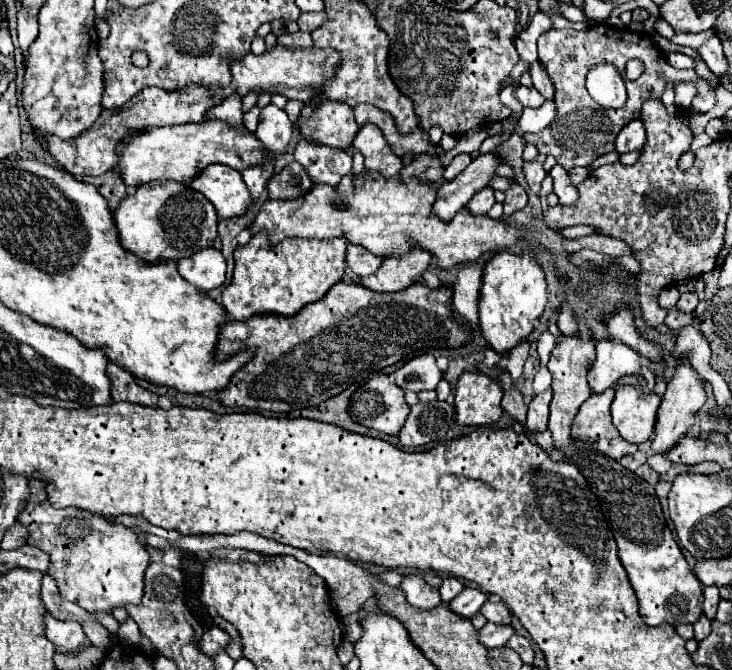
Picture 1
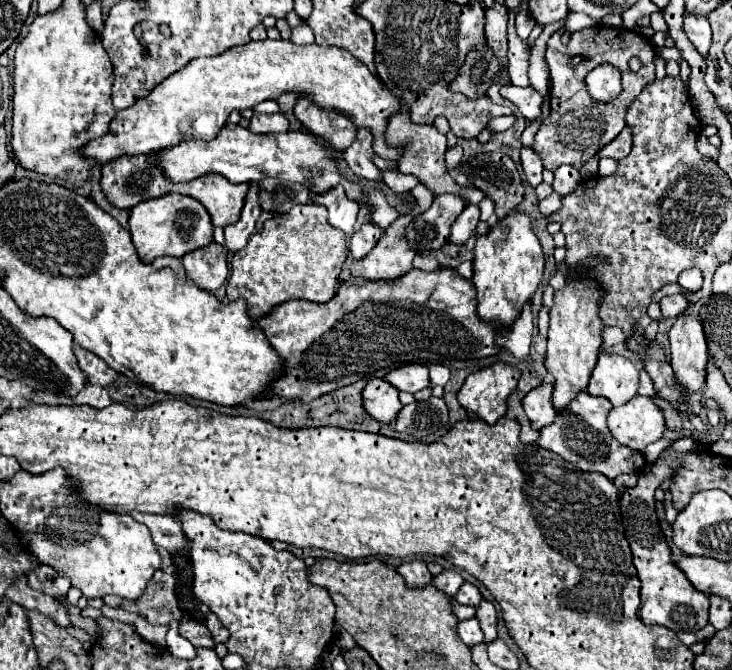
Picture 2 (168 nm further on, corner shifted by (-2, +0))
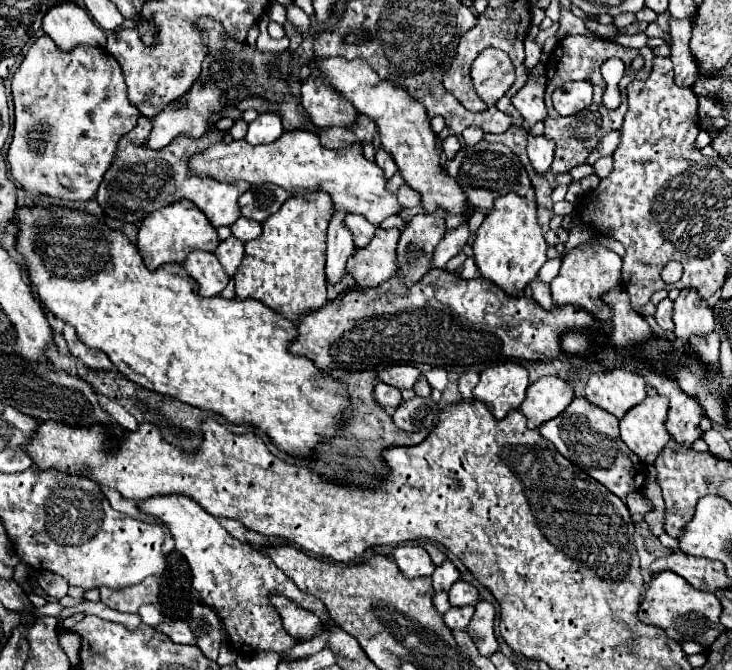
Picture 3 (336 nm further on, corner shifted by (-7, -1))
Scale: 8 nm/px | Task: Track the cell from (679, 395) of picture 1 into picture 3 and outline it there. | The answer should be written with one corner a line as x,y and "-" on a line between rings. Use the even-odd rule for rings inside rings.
697,289
681,291
681,295
675,299
673,321
675,335
685,341
689,335
705,335
715,329
713,311
709,309
707,301
697,295

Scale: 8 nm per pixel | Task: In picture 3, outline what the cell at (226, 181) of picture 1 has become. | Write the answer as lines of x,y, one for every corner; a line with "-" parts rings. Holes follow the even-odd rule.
141,115
137,119
137,127
129,131
127,135
123,135
117,155
109,171
105,173
105,179
101,181
101,187
95,197
99,207
105,211
105,215
137,225
153,211
167,207
185,197
193,201
195,207
199,207
205,213
205,217
209,219
213,227
221,227
221,225
231,227
241,217
241,213
237,211
237,195
241,195
241,191
247,191
249,183
245,181
221,183
213,177
199,177
199,175
187,173
191,171
189,169
189,157
193,155
191,151
197,151
197,153
205,151
213,143
223,141
225,133
207,131
199,139
187,139
185,135
179,135
177,139
173,139
173,143
169,143
169,147
163,147
157,151
147,147
149,133
151,133
151,121

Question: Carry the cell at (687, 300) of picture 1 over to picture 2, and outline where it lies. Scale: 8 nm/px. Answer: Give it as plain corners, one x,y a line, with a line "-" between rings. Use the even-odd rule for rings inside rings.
674,294
674,296
662,298
660,308
662,308
664,318
678,318
680,314
684,314
690,308
690,302
682,294

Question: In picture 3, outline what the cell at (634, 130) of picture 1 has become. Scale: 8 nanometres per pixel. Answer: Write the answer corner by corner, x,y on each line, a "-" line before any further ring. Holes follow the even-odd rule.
611,131
611,133
609,133
609,135
605,135
603,139
599,139
597,147
589,153
587,163
589,163
589,165
593,165
599,157
605,157
605,155
613,153
613,151
617,149
617,143
619,143
619,131

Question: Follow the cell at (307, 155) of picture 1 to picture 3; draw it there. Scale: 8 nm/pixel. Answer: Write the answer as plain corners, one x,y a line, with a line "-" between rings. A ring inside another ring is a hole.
333,213
333,219
329,223
327,233
327,263
325,263
325,275
327,275
327,287
337,285
345,275
345,261
355,251
353,239
349,239
349,231
341,227
341,219
345,213

